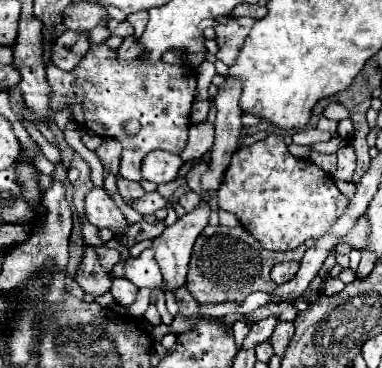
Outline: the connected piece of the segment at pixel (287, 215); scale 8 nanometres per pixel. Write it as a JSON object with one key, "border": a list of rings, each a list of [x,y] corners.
{"border":[[[268,136],[252,146],[238,148],[226,170],[224,182],[218,190],[218,208],[232,212],[248,232],[260,240],[260,244],[272,252],[286,252],[304,246],[308,238],[320,238],[340,218],[340,212],[348,208],[348,198],[336,188],[334,178],[310,160],[294,158],[282,136]]]}

